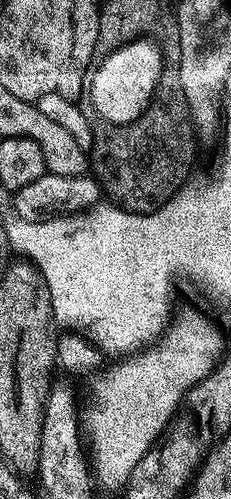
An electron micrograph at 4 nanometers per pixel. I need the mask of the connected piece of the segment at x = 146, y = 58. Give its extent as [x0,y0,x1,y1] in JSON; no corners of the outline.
[88,39,162,124]

